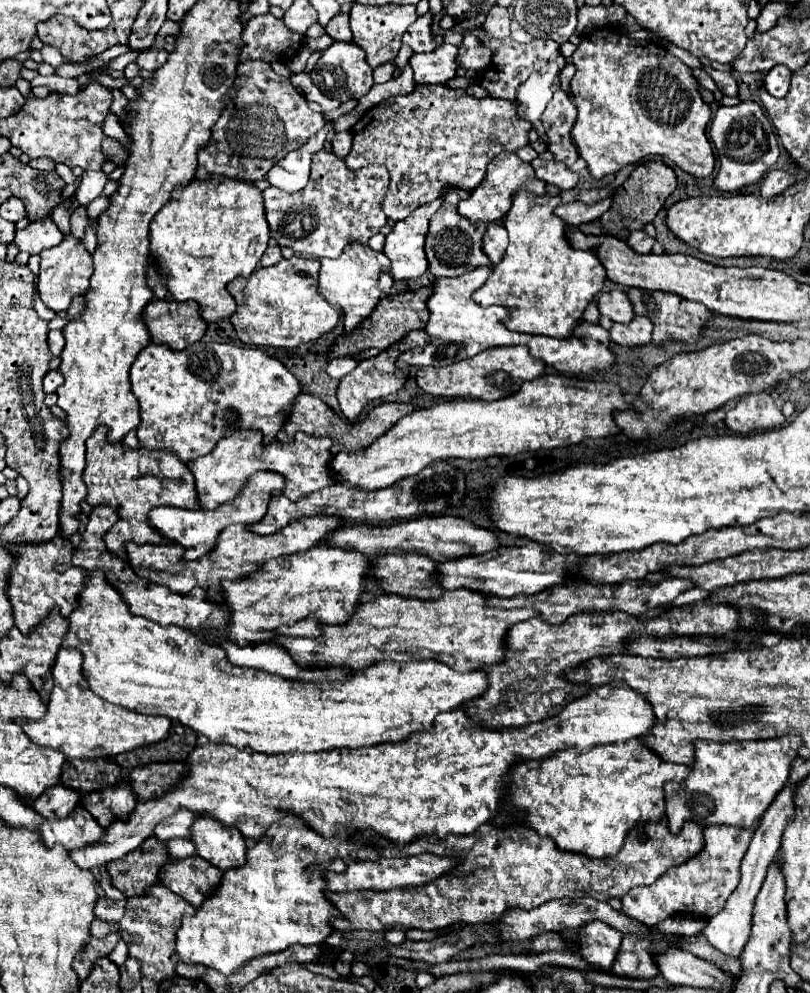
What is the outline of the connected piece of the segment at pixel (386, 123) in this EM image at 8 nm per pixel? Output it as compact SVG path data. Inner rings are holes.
M417 85L413 93L391 97L371 107L357 125L351 127L353 149L345 157L345 165L353 171L369 163L385 165L391 175L389 191L381 203L385 215L393 221L409 217L417 207L435 201L445 187L455 185L473 191L485 177L487 163L503 151L517 151L529 143L527 133L533 125L515 115L515 103L505 99L473 99L463 89L449 89L447 85Z

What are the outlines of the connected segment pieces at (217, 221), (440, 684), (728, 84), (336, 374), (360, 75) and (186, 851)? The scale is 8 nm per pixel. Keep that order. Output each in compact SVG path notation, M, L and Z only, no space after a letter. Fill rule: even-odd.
M211 177L209 181L197 181L193 179L191 183L187 183L185 187L173 191L173 197L171 201L153 217L151 221L151 257L157 261L159 265L159 271L163 273L163 283L167 287L167 291L171 293L173 299L177 301L187 301L187 299L193 299L199 303L199 313L201 317L205 319L205 323L217 323L217 321L223 321L227 317L231 317L235 313L235 299L231 297L231 293L227 291L227 283L233 281L235 277L249 277L255 269L257 269L257 263L259 259L263 257L265 249L267 249L267 241L269 241L269 225L265 221L265 207L263 207L263 197L261 197L261 191L255 189L253 183L245 183L245 181L239 181L239 179L229 179L229 177Z
M101 571L87 573L87 587L79 595L79 607L69 615L69 631L63 647L79 649L85 657L83 675L89 687L105 701L123 705L145 715L163 715L203 733L209 743L251 747L259 753L289 751L327 751L339 747L371 747L379 743L397 743L409 739L415 731L431 729L435 717L443 711L461 707L465 701L481 697L487 689L487 671L455 673L443 661L381 661L357 671L349 681L305 683L285 679L259 669L231 665L219 645L203 643L195 633L161 627L145 617L135 617L121 593L105 579Z
M704 66L703 70L713 77L713 81L717 83L717 87L723 95L737 97L737 81L731 73L721 73L721 71L715 70L711 66Z
M341 357L341 359L333 359L327 367L327 373L333 379L343 379L347 373L351 373L355 367L359 365L357 359L349 359L349 357Z
M333 43L317 61L313 71L309 73L313 79L313 85L329 99L337 99L339 103L345 103L349 99L359 99L369 93L373 85L373 69L365 61L363 49L359 49L355 43Z
M171 839L167 841L167 851L173 859L185 859L195 855L195 843L191 839Z

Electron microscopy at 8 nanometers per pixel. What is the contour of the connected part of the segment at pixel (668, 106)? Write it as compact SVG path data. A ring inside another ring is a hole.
M593 29L585 33L571 59L577 67L577 73L571 81L571 95L579 111L571 129L571 141L575 143L579 157L587 161L587 169L593 177L601 179L603 175L619 171L627 163L653 155L671 159L677 167L695 177L711 175L715 167L715 155L705 135L711 109L699 93L699 81L695 79L691 67L657 43L629 39L627 35L611 29Z

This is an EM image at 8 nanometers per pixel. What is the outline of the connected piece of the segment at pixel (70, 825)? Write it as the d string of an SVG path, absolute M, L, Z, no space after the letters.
M75 809L75 813L69 813L63 821L43 821L39 825L41 841L47 847L53 847L55 843L61 843L65 849L81 849L89 845L97 845L105 837L105 829L87 813L87 809Z

